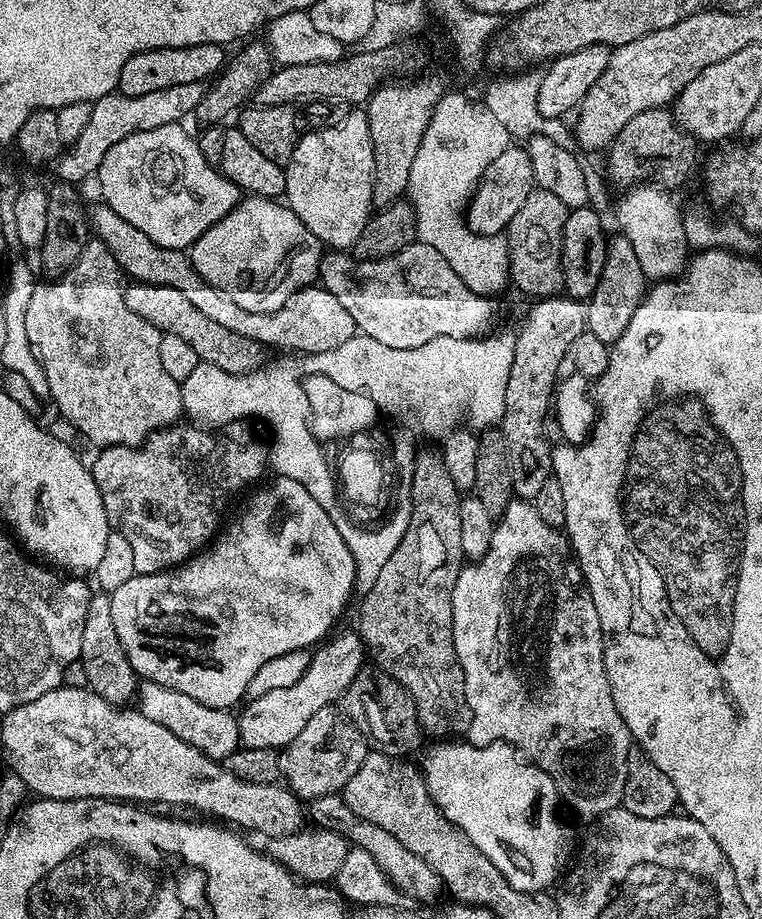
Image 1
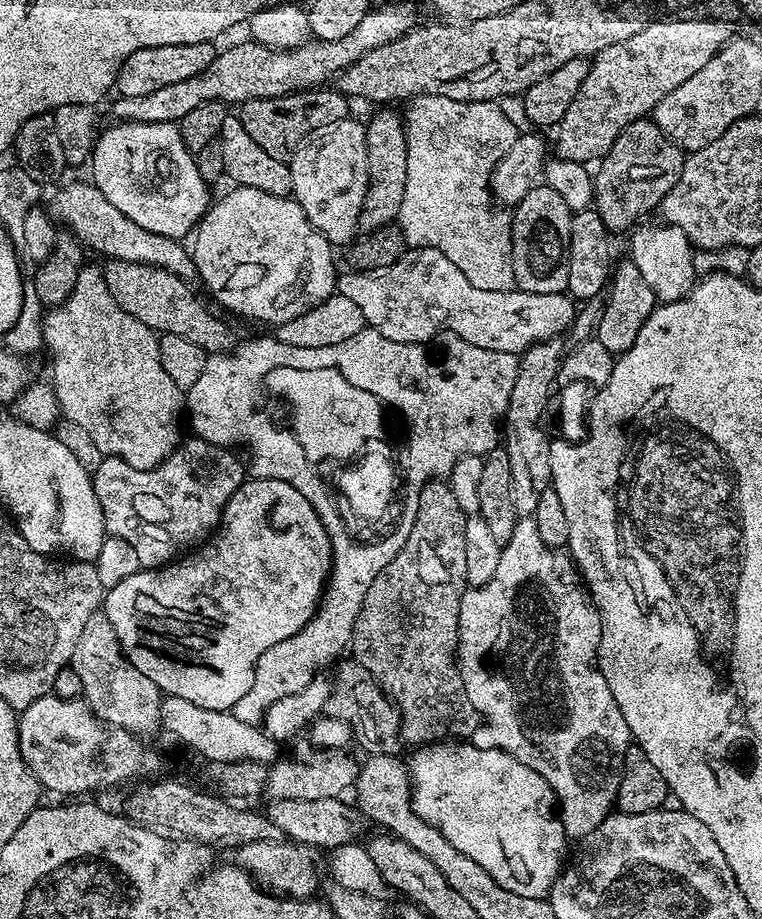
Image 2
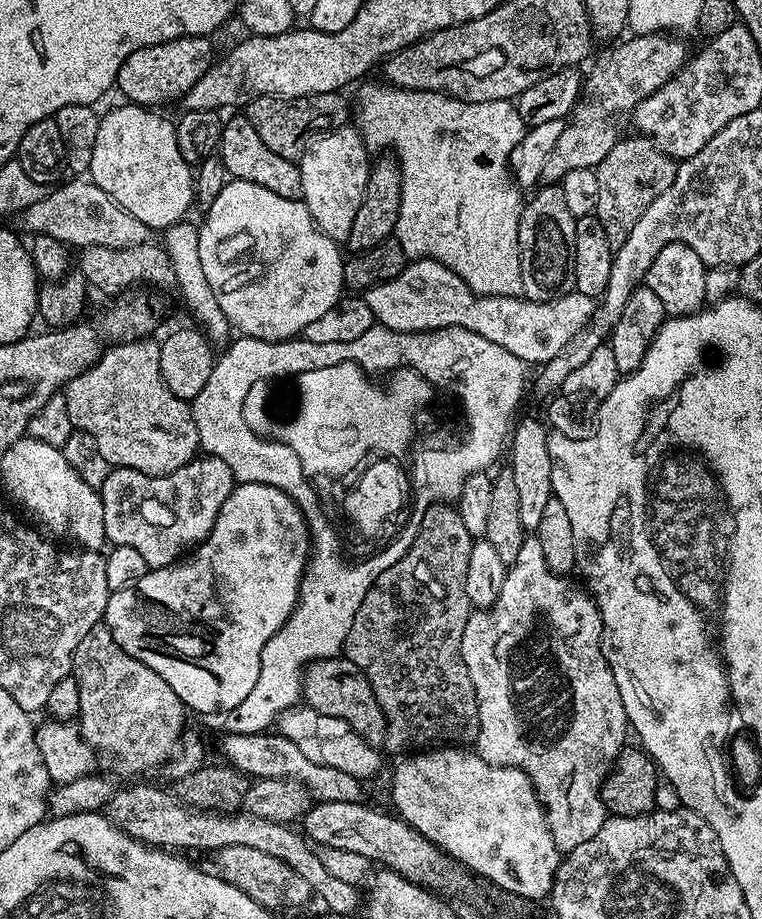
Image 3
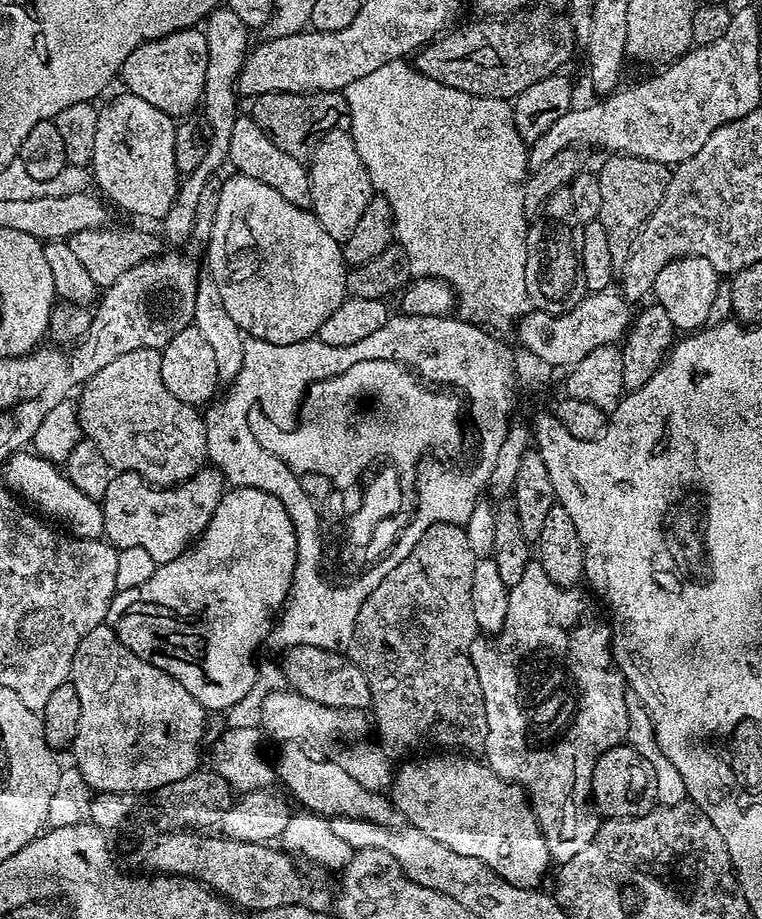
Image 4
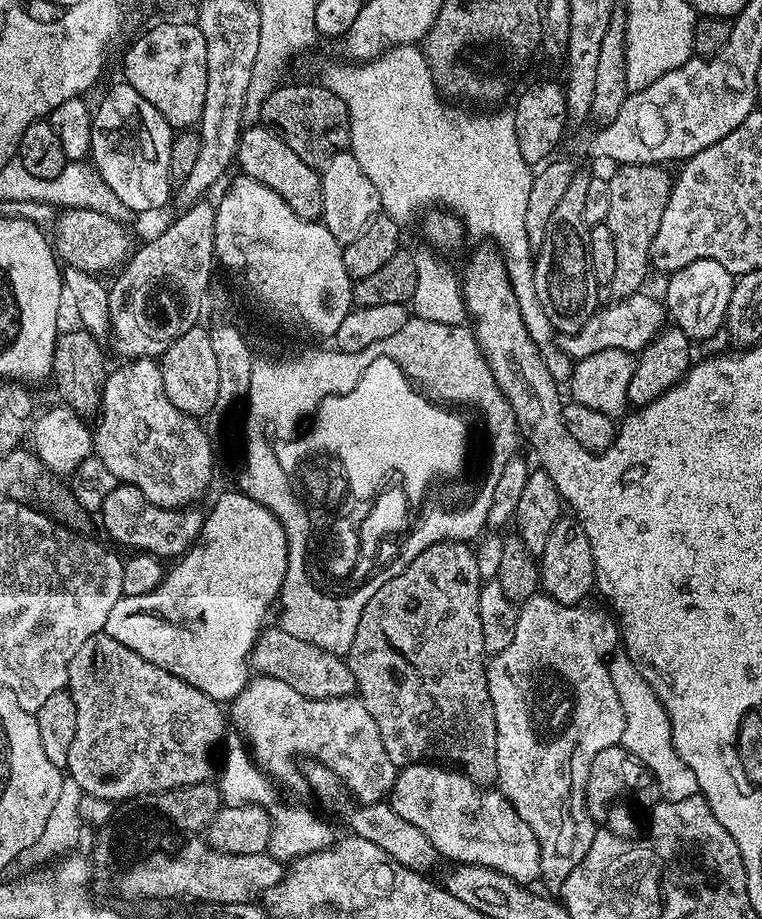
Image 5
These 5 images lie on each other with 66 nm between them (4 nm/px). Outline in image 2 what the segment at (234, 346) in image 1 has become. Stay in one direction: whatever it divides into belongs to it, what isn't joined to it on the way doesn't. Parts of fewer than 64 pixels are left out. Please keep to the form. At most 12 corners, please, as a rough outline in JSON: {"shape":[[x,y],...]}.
{"shape":[[108,260],[114,302],[157,334],[203,352],[233,351],[232,332],[189,281]]}

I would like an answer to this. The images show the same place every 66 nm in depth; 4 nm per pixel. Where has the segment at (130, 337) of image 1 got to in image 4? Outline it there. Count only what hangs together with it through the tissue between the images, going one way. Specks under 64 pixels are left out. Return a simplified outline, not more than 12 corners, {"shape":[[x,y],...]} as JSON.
{"shape":[[158,348],[79,389],[83,435],[153,486],[205,467],[203,415],[166,390]]}

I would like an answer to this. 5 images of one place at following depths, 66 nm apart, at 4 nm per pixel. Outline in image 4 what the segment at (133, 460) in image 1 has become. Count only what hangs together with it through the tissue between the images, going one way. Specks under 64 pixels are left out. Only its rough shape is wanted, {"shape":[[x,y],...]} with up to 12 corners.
{"shape":[[205,466],[153,486],[116,472],[102,501],[113,548],[157,566],[206,530],[226,491]]}

